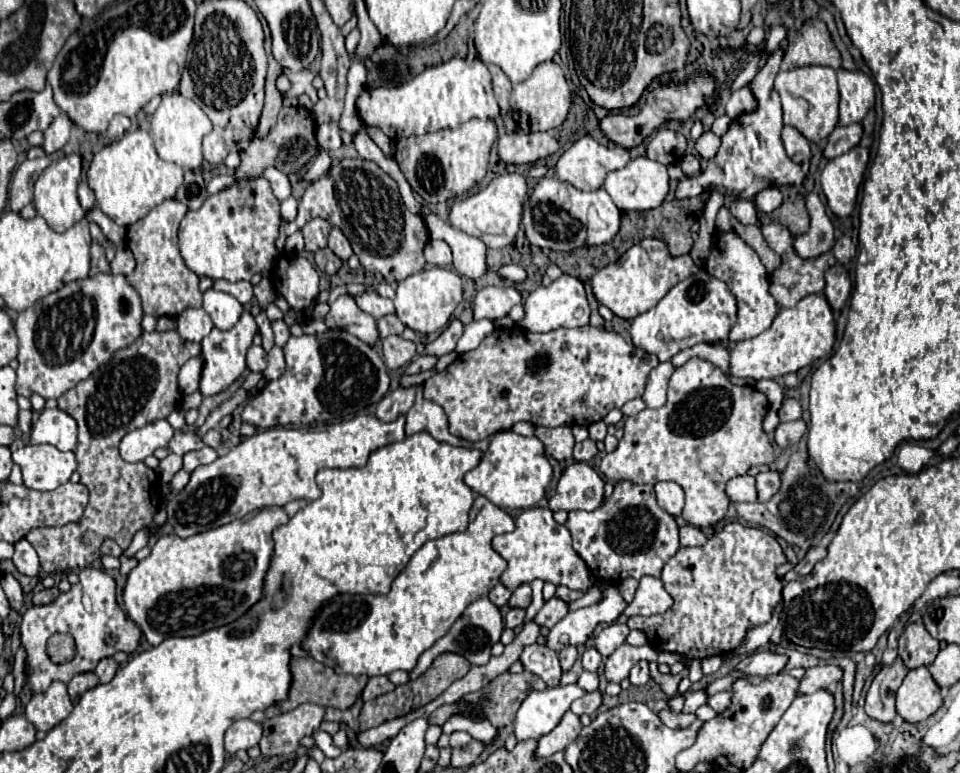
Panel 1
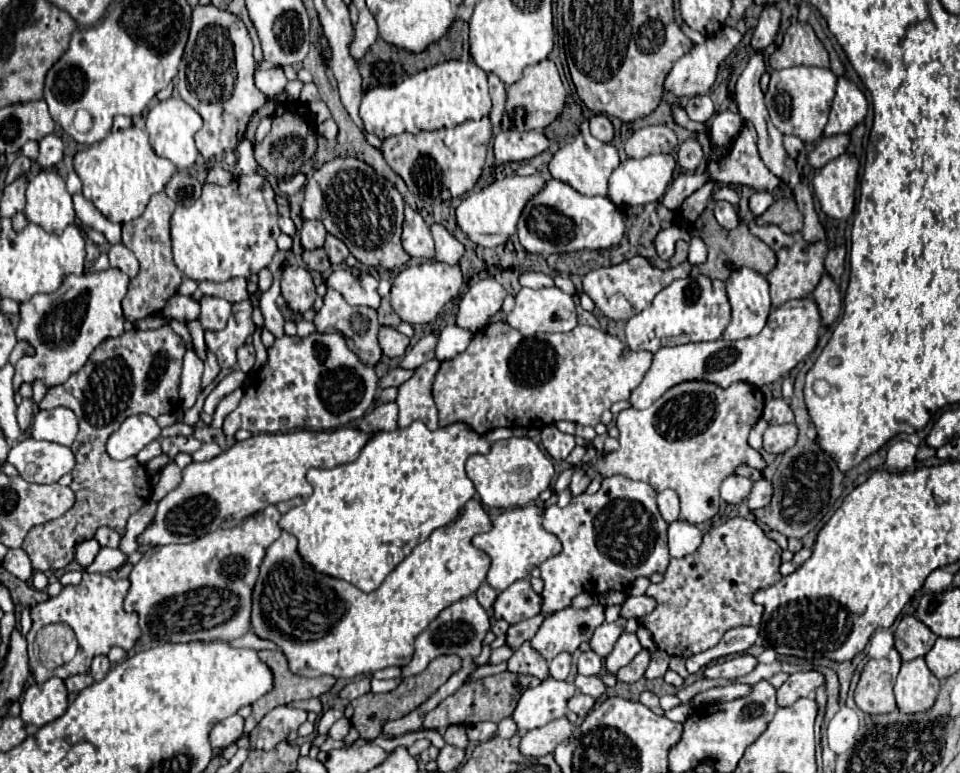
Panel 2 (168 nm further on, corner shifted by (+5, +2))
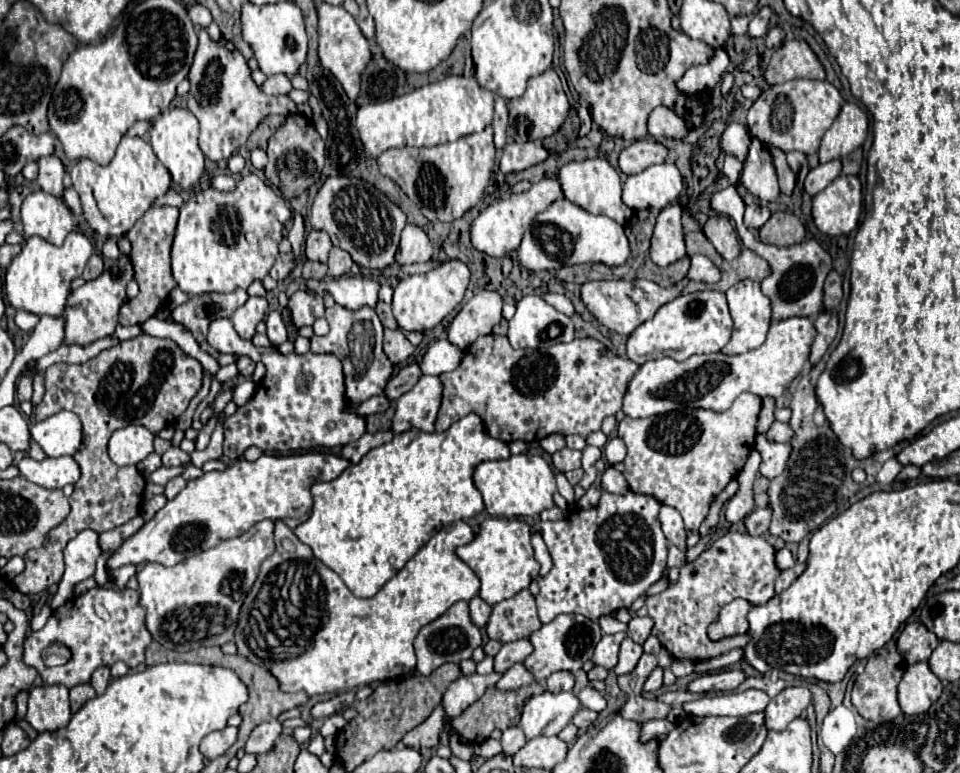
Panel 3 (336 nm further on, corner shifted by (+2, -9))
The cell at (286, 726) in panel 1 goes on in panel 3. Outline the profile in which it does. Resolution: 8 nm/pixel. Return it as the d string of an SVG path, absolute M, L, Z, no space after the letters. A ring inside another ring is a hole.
M270 720L266 724L260 724L250 734L244 750L250 754L266 754L276 746L276 740L282 734L282 724L278 720Z

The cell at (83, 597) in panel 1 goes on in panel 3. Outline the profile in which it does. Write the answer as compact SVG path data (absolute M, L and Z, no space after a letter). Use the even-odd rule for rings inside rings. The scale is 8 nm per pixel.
M100 586L88 590L86 594L74 596L62 608L56 608L52 612L42 630L30 632L24 642L24 662L38 670L44 684L64 684L66 688L90 682L90 676L98 666L112 666L118 660L130 668L136 668L140 662L144 662L146 646L152 642L150 632L144 626L146 610L138 604L138 598L138 590ZM52 642L66 644L72 650L70 662L56 668L44 666L40 652Z

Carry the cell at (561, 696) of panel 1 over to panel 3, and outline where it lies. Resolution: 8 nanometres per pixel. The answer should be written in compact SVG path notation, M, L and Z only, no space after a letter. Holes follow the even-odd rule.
M544 692L540 696L532 696L524 710L520 726L526 738L534 736L556 736L578 712L580 700L572 692Z

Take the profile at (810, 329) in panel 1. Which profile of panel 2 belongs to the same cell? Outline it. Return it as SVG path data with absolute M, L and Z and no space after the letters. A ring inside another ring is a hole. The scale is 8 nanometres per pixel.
M813 299L787 301L775 307L767 319L767 325L759 335L745 337L739 341L709 341L709 343L687 343L675 347L663 347L653 355L653 363L645 373L639 387L631 391L629 403L635 409L647 409L667 389L683 381L707 381L727 389L731 383L743 381L755 387L771 385L779 377L785 377L797 363L801 363L817 345L817 333L821 327L821 315Z

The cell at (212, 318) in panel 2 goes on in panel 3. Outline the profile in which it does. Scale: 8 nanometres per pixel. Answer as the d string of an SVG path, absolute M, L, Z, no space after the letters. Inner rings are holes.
M216 318L208 328L208 344L218 352L246 354L252 360L262 360L266 366L262 392L254 396L246 408L238 408L234 416L224 420L224 456L238 460L248 446L258 446L264 452L294 452L312 450L318 446L346 446L366 432L366 416L350 410L344 386L342 362L334 354L282 354L278 348L256 348L242 340L230 318Z

